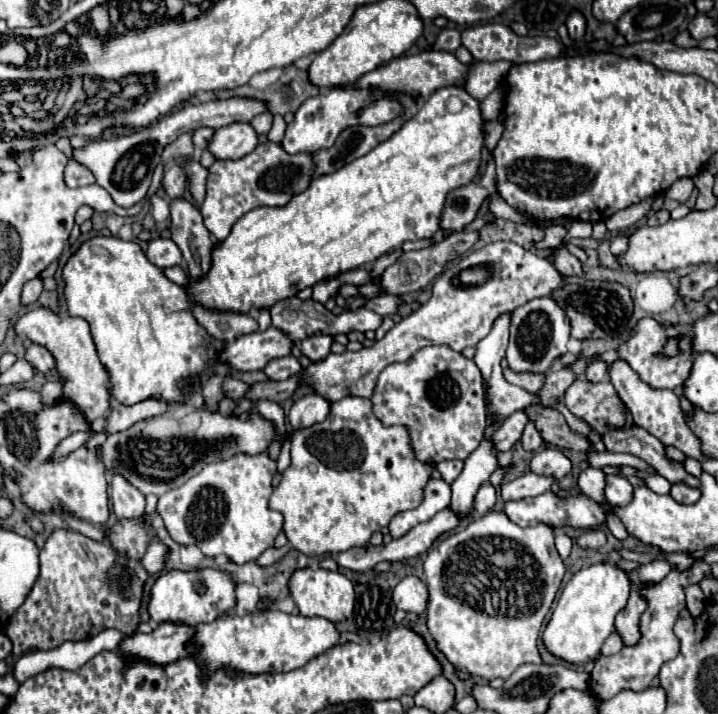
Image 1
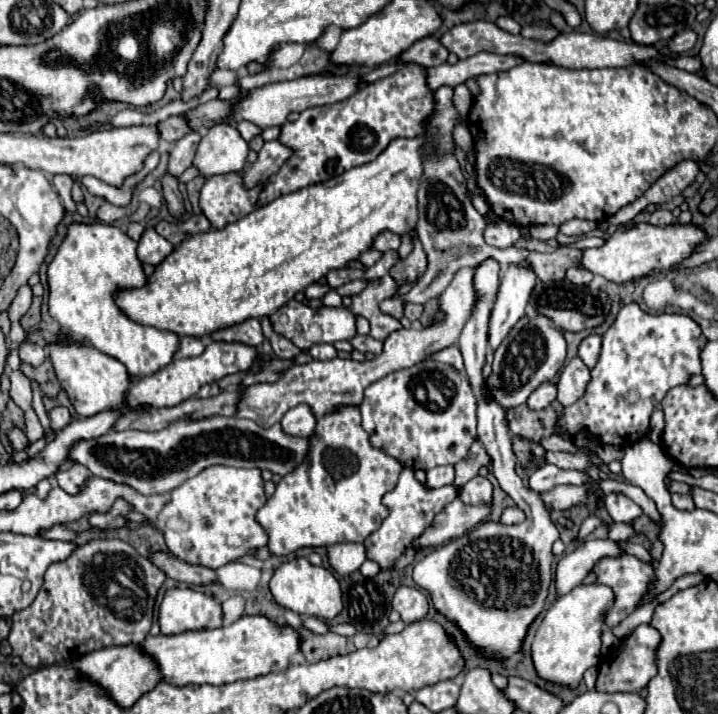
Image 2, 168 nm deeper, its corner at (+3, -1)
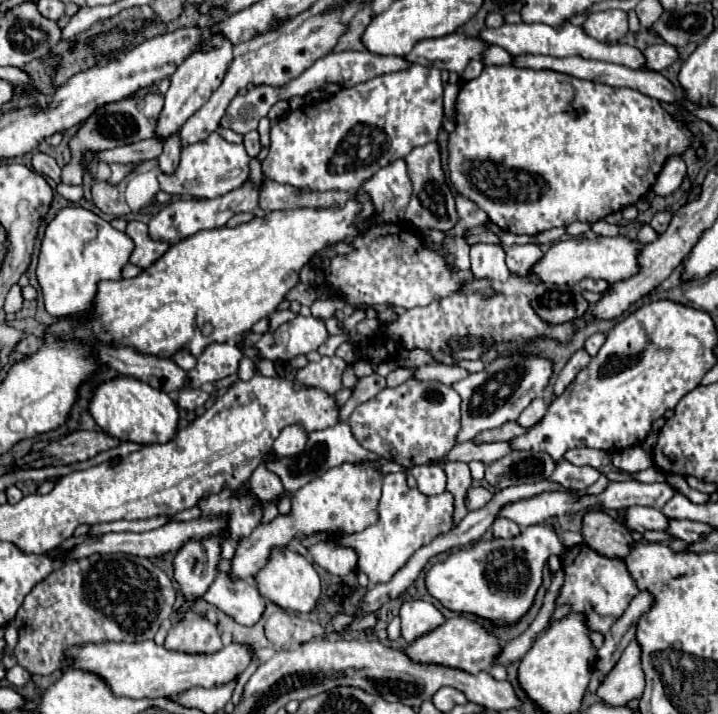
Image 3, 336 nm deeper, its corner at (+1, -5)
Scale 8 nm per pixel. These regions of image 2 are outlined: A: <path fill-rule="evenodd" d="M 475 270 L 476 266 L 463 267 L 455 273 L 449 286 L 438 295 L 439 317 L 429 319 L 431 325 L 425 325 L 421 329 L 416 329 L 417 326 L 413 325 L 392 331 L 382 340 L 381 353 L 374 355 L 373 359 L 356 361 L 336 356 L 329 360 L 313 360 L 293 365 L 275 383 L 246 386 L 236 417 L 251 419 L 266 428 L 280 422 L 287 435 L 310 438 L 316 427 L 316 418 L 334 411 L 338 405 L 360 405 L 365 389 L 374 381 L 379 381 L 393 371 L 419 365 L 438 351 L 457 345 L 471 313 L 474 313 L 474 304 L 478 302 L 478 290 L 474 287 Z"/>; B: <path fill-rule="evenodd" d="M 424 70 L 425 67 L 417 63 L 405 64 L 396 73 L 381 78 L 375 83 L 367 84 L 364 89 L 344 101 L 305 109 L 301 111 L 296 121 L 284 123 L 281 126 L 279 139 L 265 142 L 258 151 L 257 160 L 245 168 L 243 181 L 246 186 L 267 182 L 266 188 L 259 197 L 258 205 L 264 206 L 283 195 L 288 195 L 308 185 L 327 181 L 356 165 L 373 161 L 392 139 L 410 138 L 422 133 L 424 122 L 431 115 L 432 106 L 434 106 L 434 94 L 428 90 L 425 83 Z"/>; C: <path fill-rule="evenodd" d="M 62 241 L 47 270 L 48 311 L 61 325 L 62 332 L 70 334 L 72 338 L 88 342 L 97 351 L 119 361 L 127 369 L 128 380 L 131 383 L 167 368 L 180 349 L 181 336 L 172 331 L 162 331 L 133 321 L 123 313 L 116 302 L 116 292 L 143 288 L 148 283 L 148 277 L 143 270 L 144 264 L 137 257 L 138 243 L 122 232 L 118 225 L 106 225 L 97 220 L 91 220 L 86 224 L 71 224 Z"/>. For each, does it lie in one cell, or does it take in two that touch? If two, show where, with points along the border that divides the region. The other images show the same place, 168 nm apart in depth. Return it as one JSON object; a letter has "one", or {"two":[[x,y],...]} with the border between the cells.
{"A":{"two":[[316,417],[304,402],[300,402],[293,406],[280,421]]},"B":{"two":[[278,140],[293,150],[292,155],[267,182]]},"C":"one"}

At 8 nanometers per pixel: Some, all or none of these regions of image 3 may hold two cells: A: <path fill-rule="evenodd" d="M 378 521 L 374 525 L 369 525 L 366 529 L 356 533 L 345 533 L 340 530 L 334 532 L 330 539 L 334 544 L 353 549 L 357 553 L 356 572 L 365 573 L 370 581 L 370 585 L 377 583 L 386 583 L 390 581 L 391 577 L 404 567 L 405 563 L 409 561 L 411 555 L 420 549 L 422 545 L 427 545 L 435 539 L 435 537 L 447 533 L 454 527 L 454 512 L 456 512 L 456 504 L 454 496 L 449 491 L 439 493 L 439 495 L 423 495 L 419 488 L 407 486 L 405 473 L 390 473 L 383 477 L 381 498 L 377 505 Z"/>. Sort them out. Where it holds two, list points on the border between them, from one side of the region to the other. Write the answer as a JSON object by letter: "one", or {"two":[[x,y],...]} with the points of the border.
{"A":"one"}

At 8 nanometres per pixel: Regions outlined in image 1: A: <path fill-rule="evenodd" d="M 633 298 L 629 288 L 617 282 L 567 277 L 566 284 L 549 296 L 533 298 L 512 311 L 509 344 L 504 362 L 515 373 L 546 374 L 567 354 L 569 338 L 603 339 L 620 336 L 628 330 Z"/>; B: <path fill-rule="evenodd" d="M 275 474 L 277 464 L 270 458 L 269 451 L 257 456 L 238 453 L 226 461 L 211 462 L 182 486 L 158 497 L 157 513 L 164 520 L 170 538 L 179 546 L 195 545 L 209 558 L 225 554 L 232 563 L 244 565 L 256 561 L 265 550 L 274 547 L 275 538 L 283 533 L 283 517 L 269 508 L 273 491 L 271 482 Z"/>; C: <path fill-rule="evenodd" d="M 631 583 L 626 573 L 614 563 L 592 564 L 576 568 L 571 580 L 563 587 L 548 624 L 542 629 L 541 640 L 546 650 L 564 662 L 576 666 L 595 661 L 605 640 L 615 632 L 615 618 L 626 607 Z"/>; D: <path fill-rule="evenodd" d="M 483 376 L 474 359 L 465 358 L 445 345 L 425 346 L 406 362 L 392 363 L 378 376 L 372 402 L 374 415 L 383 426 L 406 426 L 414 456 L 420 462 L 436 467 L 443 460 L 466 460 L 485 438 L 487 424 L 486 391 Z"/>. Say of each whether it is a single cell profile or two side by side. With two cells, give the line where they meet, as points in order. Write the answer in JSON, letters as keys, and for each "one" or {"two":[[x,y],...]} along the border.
{"A":{"two":[[549,294],[567,316],[571,335]]},"B":"one","C":"one","D":"one"}

